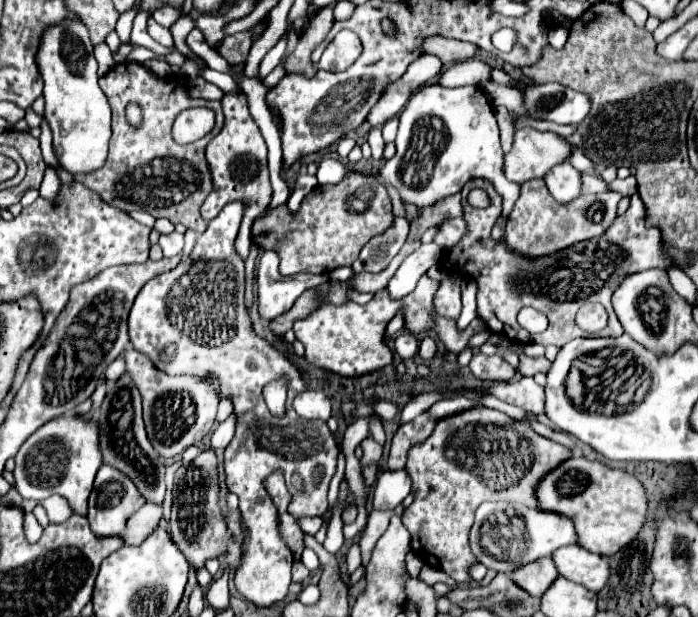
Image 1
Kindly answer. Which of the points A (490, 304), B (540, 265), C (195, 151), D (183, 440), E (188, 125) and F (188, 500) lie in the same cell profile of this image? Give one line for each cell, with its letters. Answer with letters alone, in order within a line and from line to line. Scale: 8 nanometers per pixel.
A B
C
D
E
F

